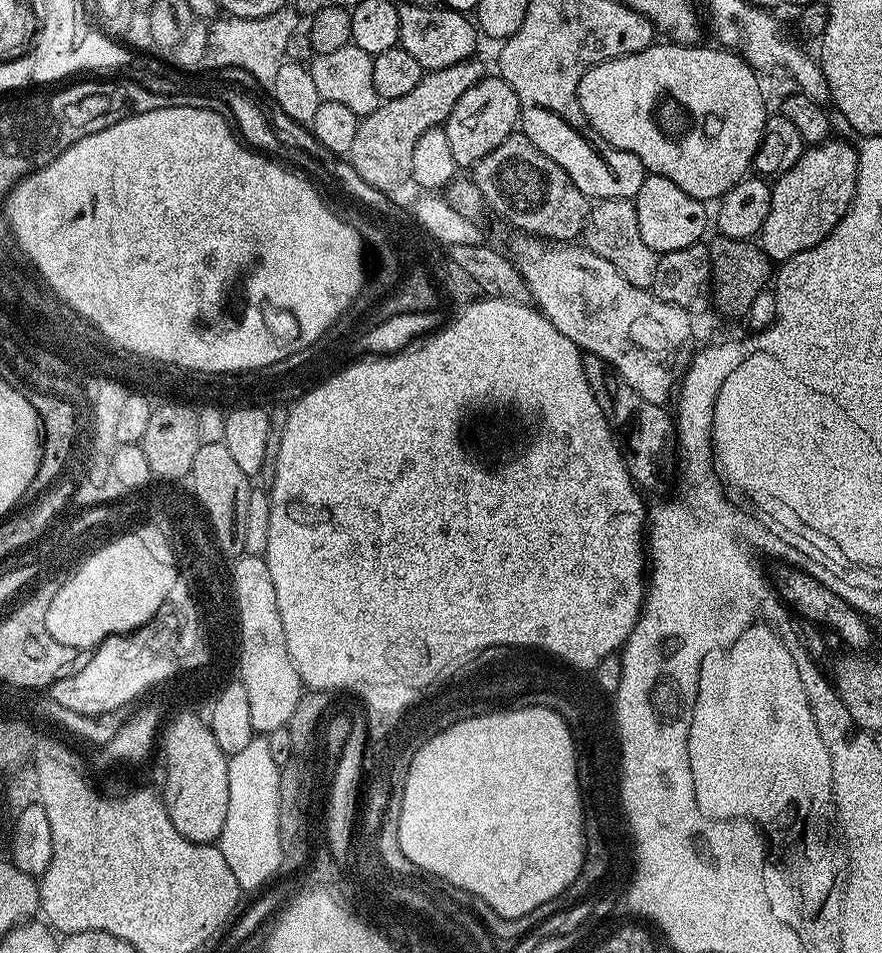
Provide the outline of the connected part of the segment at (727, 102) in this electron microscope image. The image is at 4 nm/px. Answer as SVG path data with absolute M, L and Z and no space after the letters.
M653 42L646 50L638 50L638 54L626 54L588 68L586 74L582 74L582 78L578 82L580 109L582 114L586 114L590 126L594 126L594 130L598 134L602 134L602 138L606 138L606 142L610 142L610 146L614 146L618 150L626 150L637 156L642 162L642 166L651 175L670 178L670 182L674 182L674 186L682 186L682 190L686 190L686 194L690 194L690 198L695 200L719 201L720 197L725 196L739 180L743 180L749 175L756 159L764 123L768 121L770 115L769 109L764 109L764 96L760 93L761 77L756 69L736 50L727 50L718 46L700 48L701 46L675 42L660 43Z

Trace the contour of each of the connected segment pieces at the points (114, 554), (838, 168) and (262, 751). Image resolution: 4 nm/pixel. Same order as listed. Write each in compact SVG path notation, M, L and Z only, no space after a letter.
M139 536L129 540L120 540L112 544L112 548L104 548L90 557L89 564L80 569L74 578L54 594L54 602L50 602L50 610L46 610L46 630L54 634L62 646L70 646L77 650L95 649L108 636L117 636L120 632L132 632L148 623L157 612L165 607L170 600L168 583L172 572L168 572L166 562L151 547L148 548Z
M829 138L819 146L805 147L798 162L794 162L786 174L775 177L771 185L770 214L766 214L764 228L758 237L768 259L783 262L794 258L794 254L802 254L802 250L818 246L818 242L842 222L856 197L857 178L858 154L851 143Z
M264 738L252 739L250 746L228 757L230 806L226 806L226 826L222 826L218 847L244 894L263 889L263 884L281 871L283 854L278 826L280 769L281 765L274 762L268 741Z

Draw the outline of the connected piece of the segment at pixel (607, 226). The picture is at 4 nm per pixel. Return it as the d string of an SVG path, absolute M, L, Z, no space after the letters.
M601 200L593 203L588 213L588 223L584 225L582 240L591 252L598 254L598 258L606 258L606 262L610 262L610 266L614 266L614 270L626 278L626 282L651 289L658 253L642 242L636 205L632 200Z

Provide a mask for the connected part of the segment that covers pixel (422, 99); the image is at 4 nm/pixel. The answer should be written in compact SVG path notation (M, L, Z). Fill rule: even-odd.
M469 58L437 72L425 71L414 90L402 94L402 98L380 103L369 116L360 120L358 134L354 134L354 146L350 146L347 155L354 170L370 186L387 194L395 194L404 183L407 185L411 181L414 146L418 138L422 138L426 130L441 127L450 110L454 110L454 102L458 102L458 98L462 98L462 94L483 80L485 75L486 69L476 58Z

